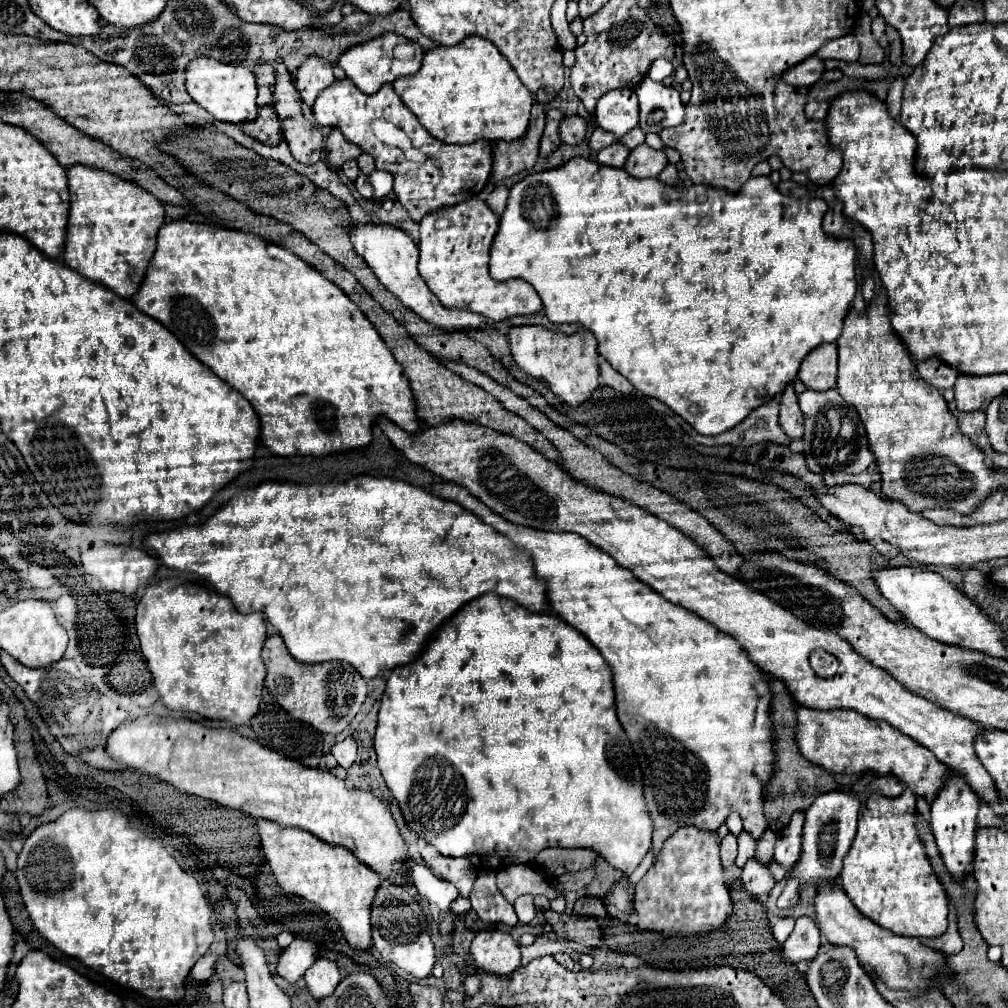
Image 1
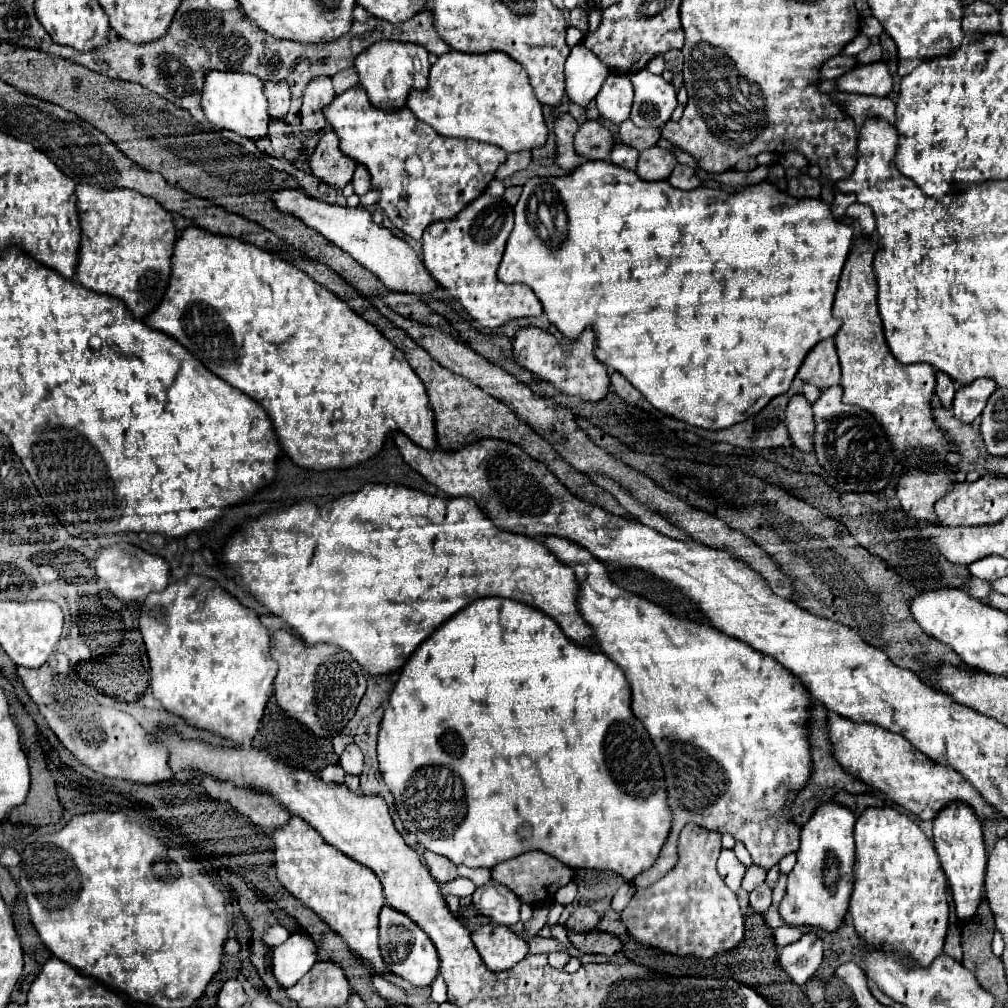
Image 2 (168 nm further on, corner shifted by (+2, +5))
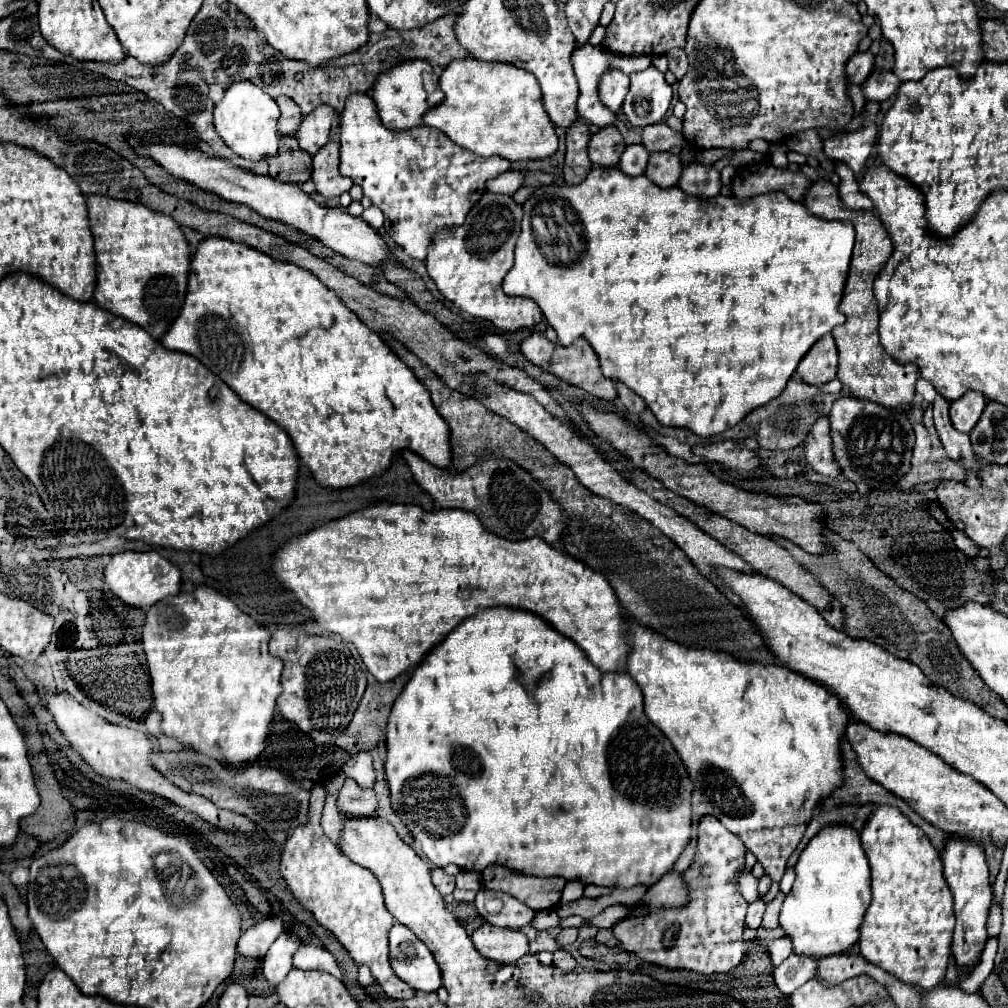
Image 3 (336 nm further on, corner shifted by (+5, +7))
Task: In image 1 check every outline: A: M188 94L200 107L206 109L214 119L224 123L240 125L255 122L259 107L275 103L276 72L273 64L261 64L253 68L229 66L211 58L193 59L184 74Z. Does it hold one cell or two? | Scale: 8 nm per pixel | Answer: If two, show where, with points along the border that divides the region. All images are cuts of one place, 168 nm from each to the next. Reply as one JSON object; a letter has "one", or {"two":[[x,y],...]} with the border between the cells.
{"A":{"two":[[253,68],[257,89],[256,103],[259,106]]}}

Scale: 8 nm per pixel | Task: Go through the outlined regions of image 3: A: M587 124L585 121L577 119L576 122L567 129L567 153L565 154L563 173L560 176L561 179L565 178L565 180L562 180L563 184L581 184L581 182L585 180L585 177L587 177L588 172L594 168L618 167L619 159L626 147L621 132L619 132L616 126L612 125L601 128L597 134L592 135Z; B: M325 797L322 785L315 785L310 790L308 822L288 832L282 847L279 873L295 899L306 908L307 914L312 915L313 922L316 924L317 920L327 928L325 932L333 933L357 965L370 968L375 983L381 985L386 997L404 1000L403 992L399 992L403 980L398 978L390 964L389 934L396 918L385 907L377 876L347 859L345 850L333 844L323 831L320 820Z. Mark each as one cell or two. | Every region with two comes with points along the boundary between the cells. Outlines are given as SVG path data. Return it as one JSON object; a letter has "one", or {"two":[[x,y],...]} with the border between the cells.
{"A":{"two":[[592,135],[587,144],[587,154],[590,162],[595,167]]},"B":"one"}

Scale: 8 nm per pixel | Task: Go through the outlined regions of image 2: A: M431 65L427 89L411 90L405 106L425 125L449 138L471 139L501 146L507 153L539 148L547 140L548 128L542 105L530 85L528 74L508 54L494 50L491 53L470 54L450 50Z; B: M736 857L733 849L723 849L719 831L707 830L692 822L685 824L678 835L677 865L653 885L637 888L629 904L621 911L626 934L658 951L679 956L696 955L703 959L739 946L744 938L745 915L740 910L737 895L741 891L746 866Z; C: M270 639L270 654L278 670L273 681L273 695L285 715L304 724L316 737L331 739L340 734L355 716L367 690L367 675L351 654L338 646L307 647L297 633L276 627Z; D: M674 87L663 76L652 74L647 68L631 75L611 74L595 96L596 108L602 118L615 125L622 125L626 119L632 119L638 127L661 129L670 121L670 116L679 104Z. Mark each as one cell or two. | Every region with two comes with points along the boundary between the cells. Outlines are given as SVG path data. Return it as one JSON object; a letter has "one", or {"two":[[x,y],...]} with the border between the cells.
{"A":"one","B":{"two":[[723,849],[716,860],[716,871],[721,879],[737,894]]},"C":"one","D":{"two":[[629,75],[628,77],[633,89],[629,118]]}}

